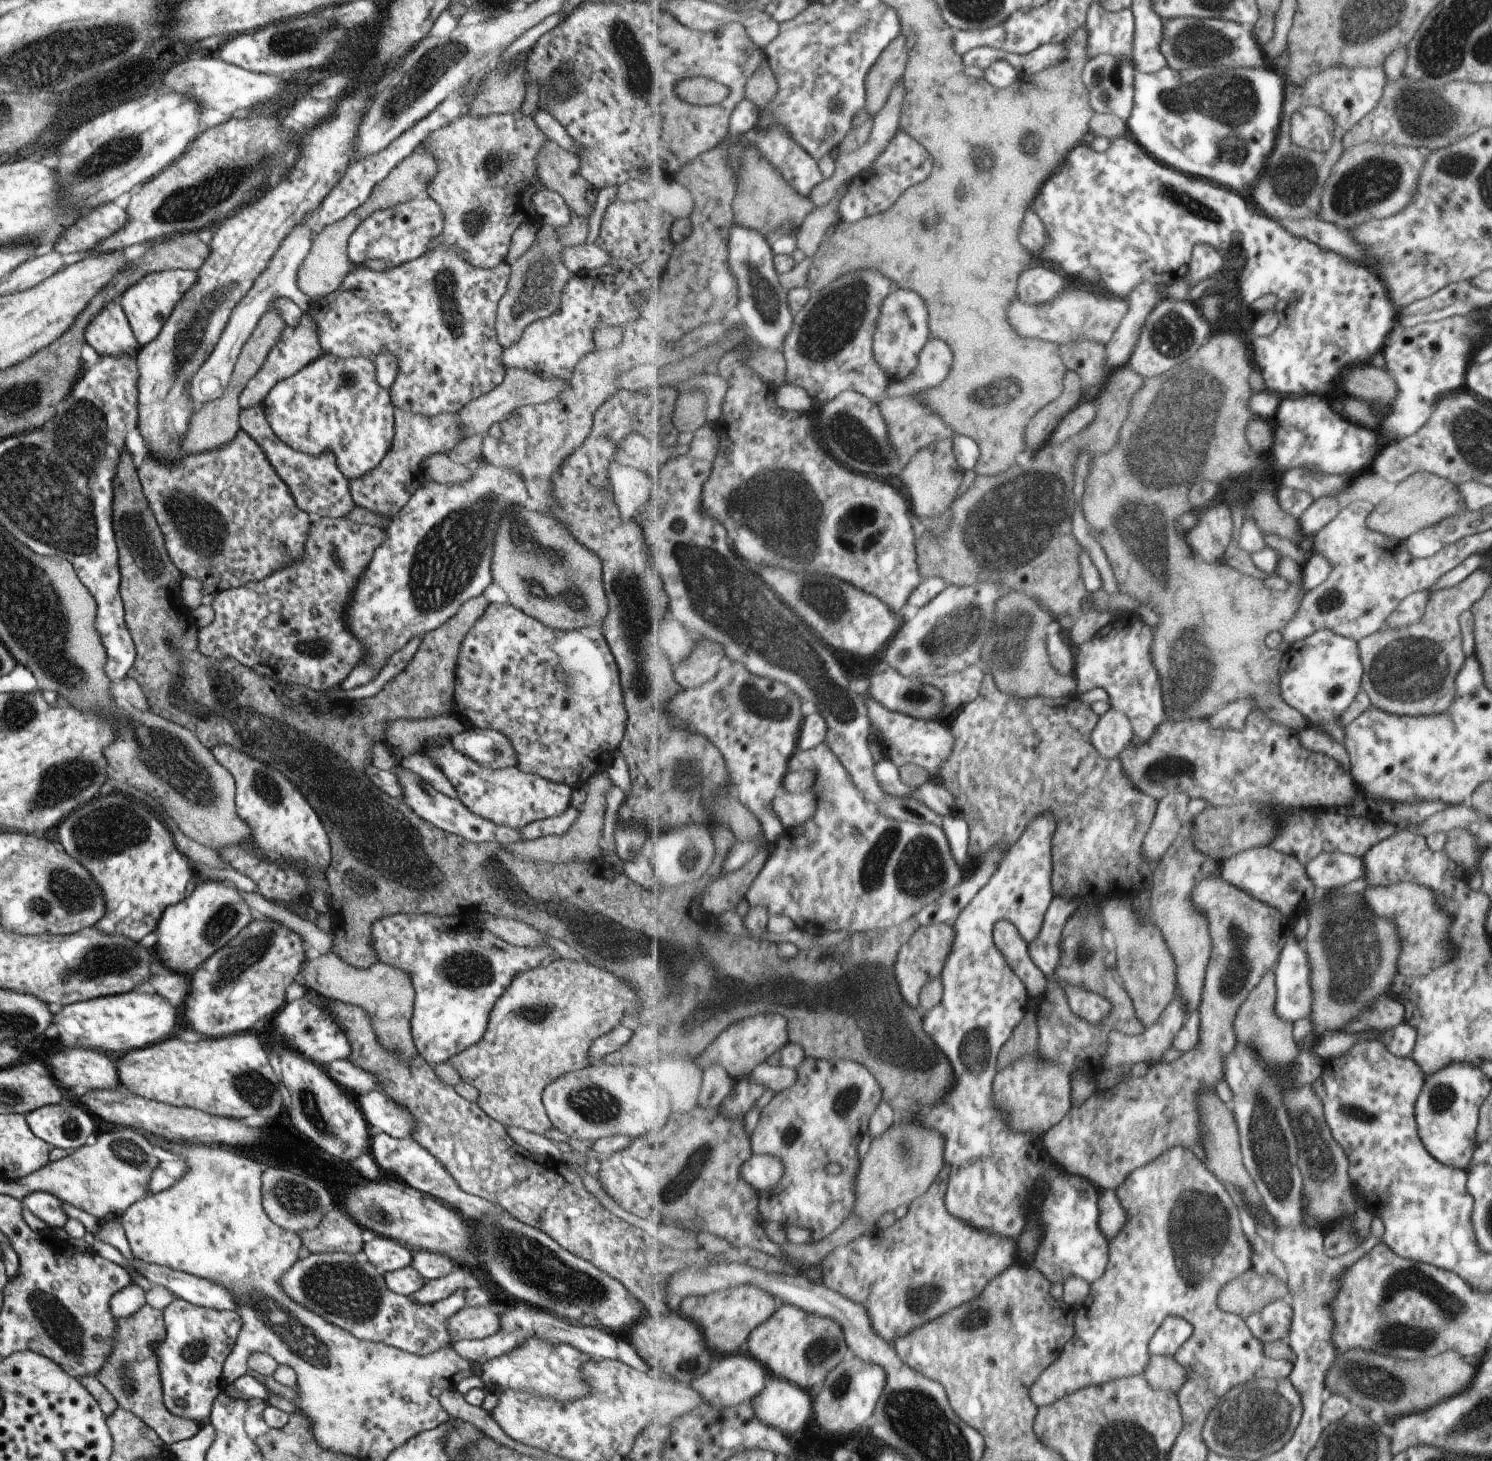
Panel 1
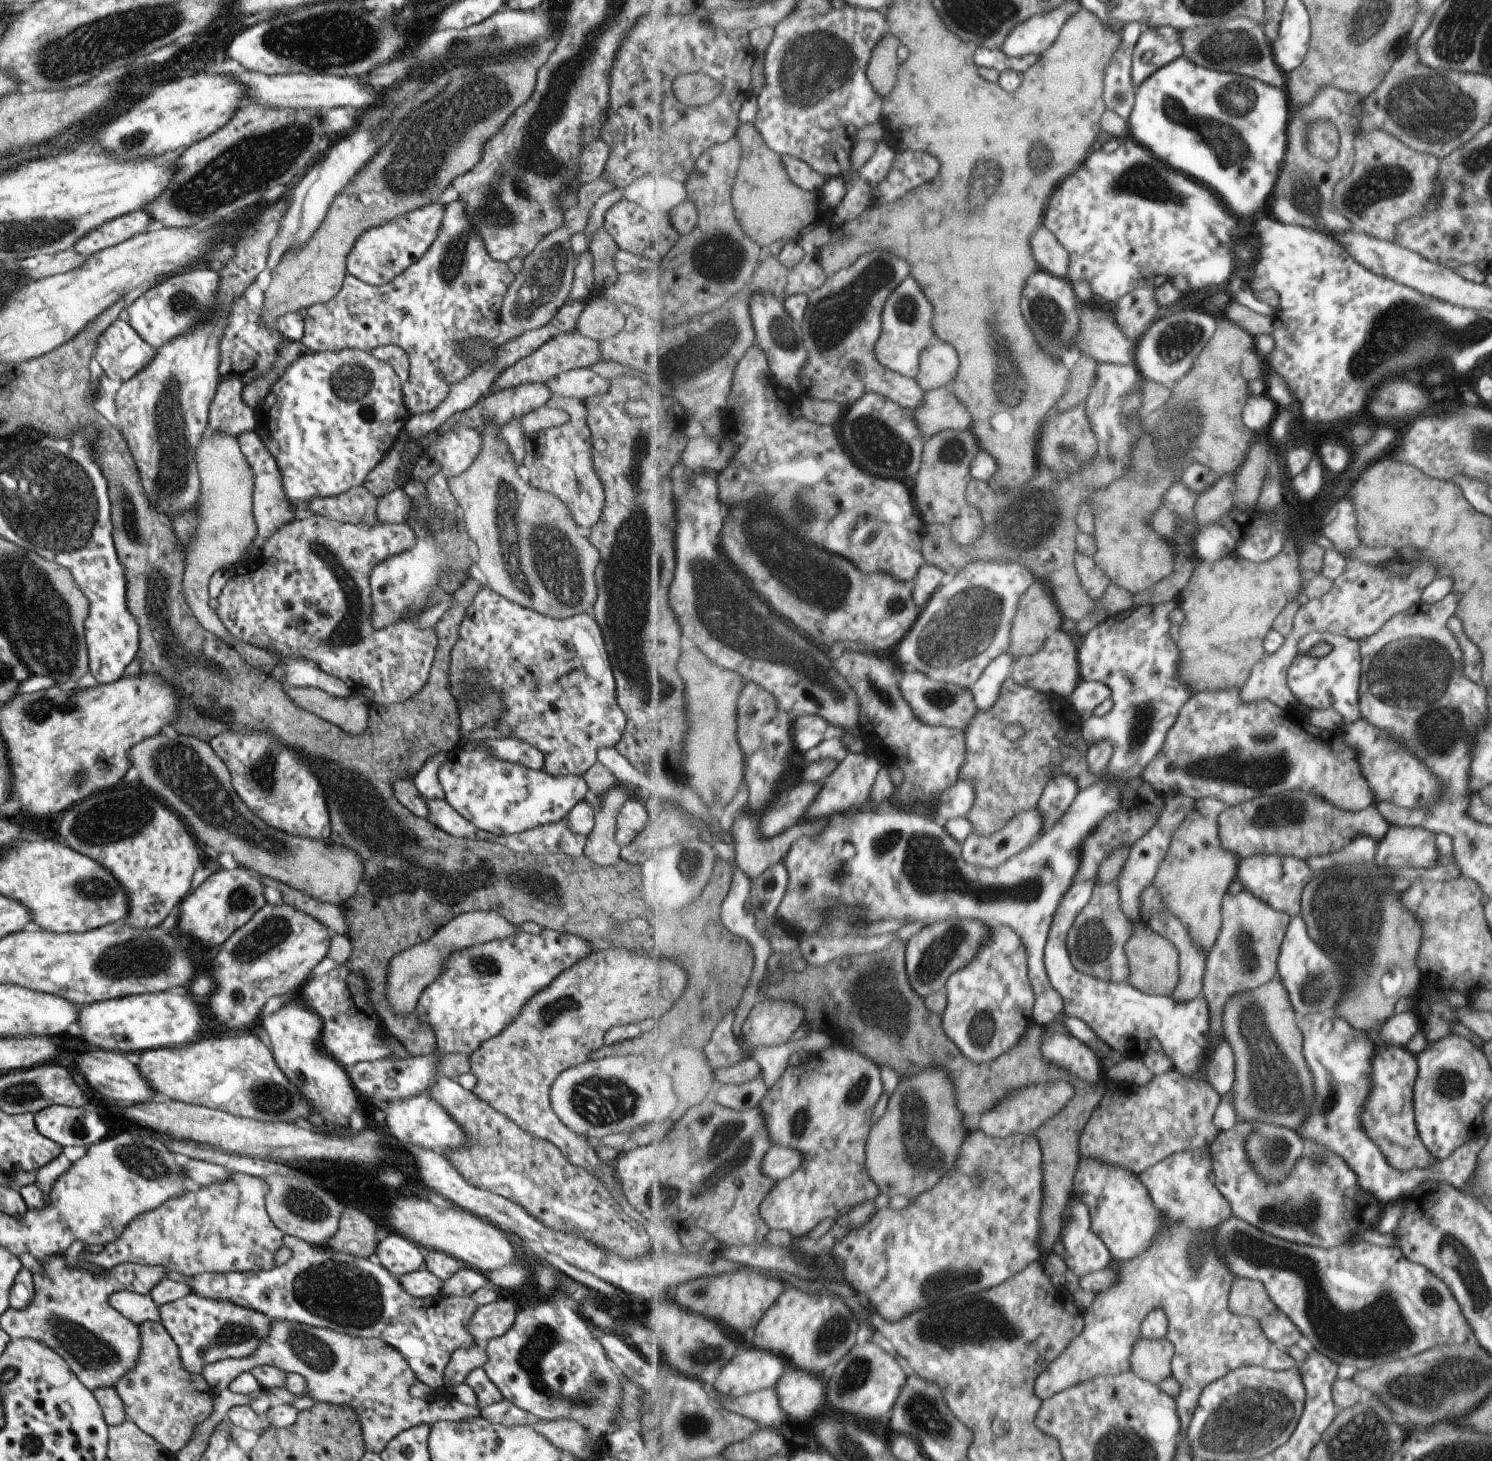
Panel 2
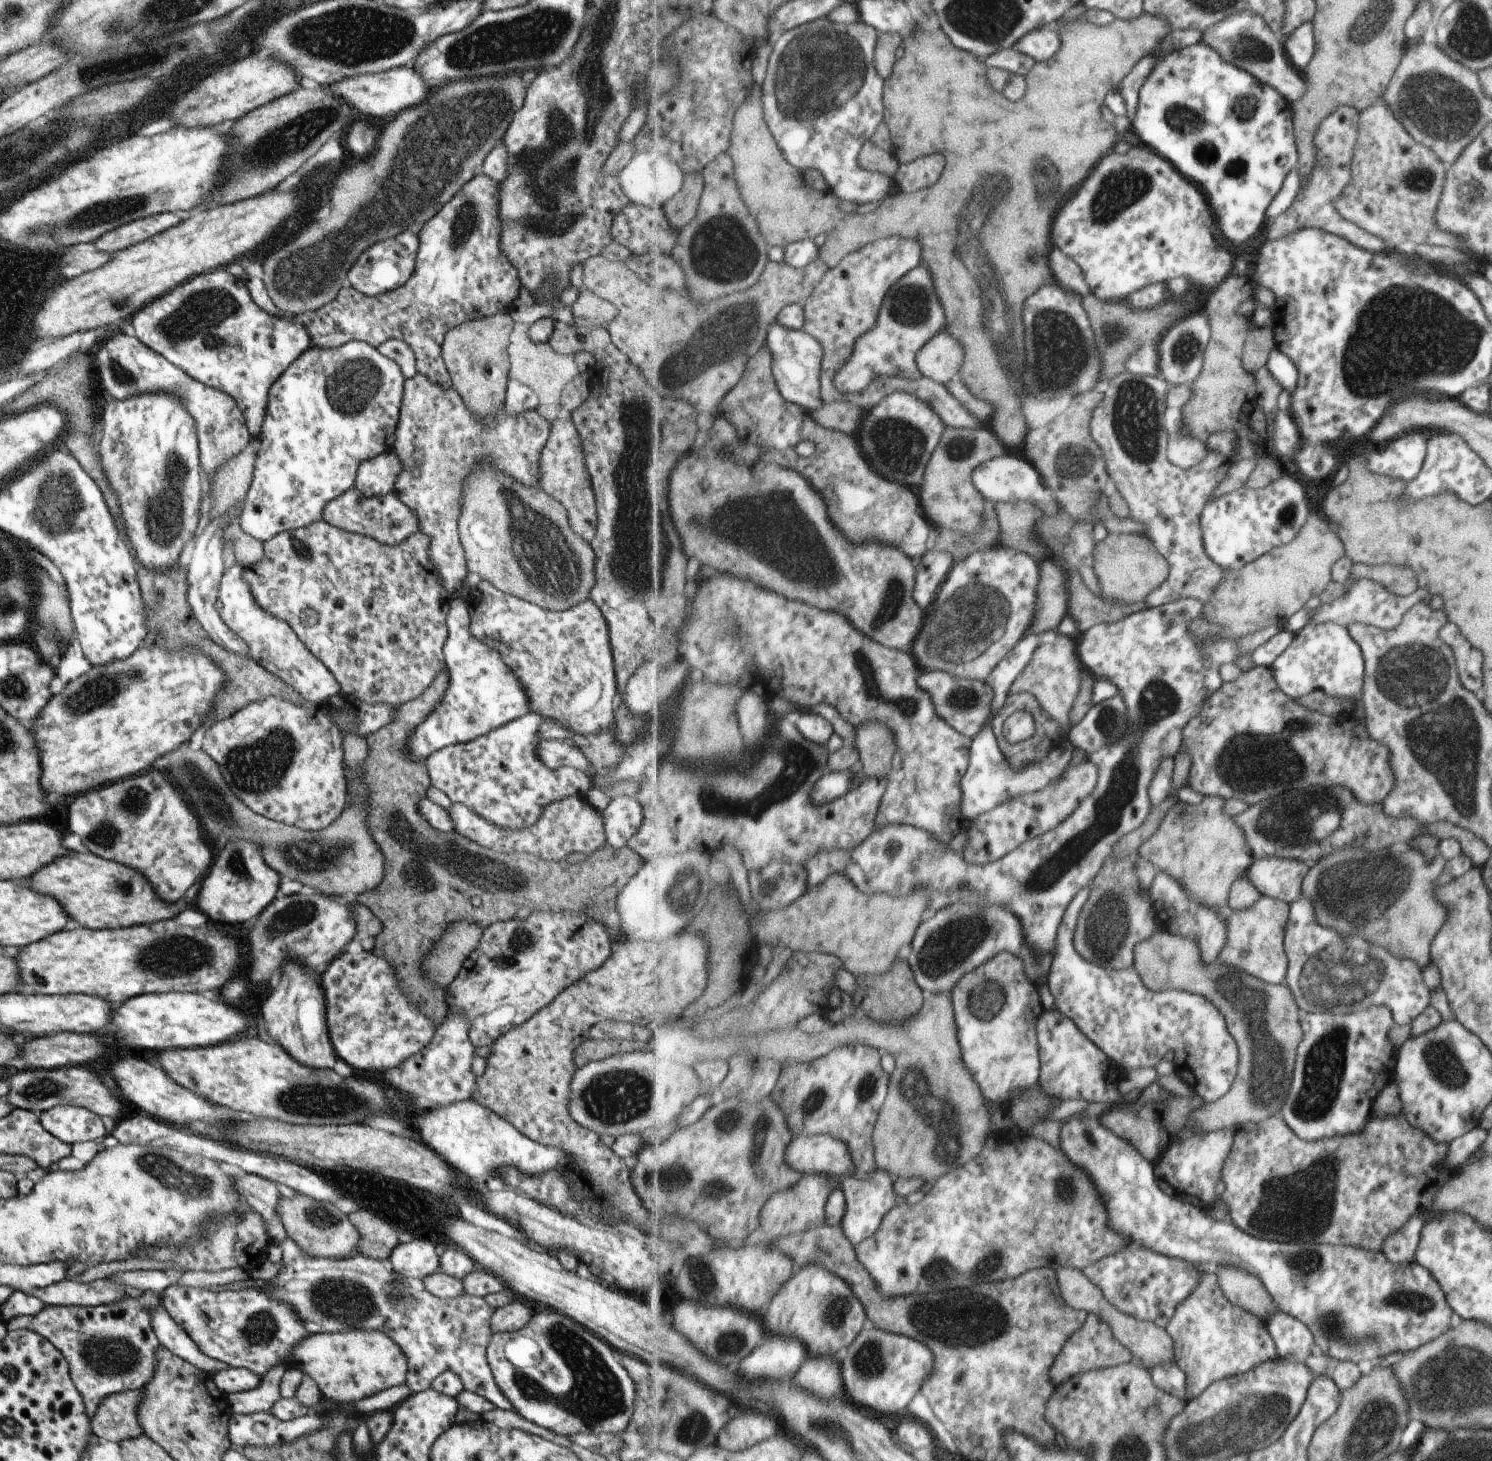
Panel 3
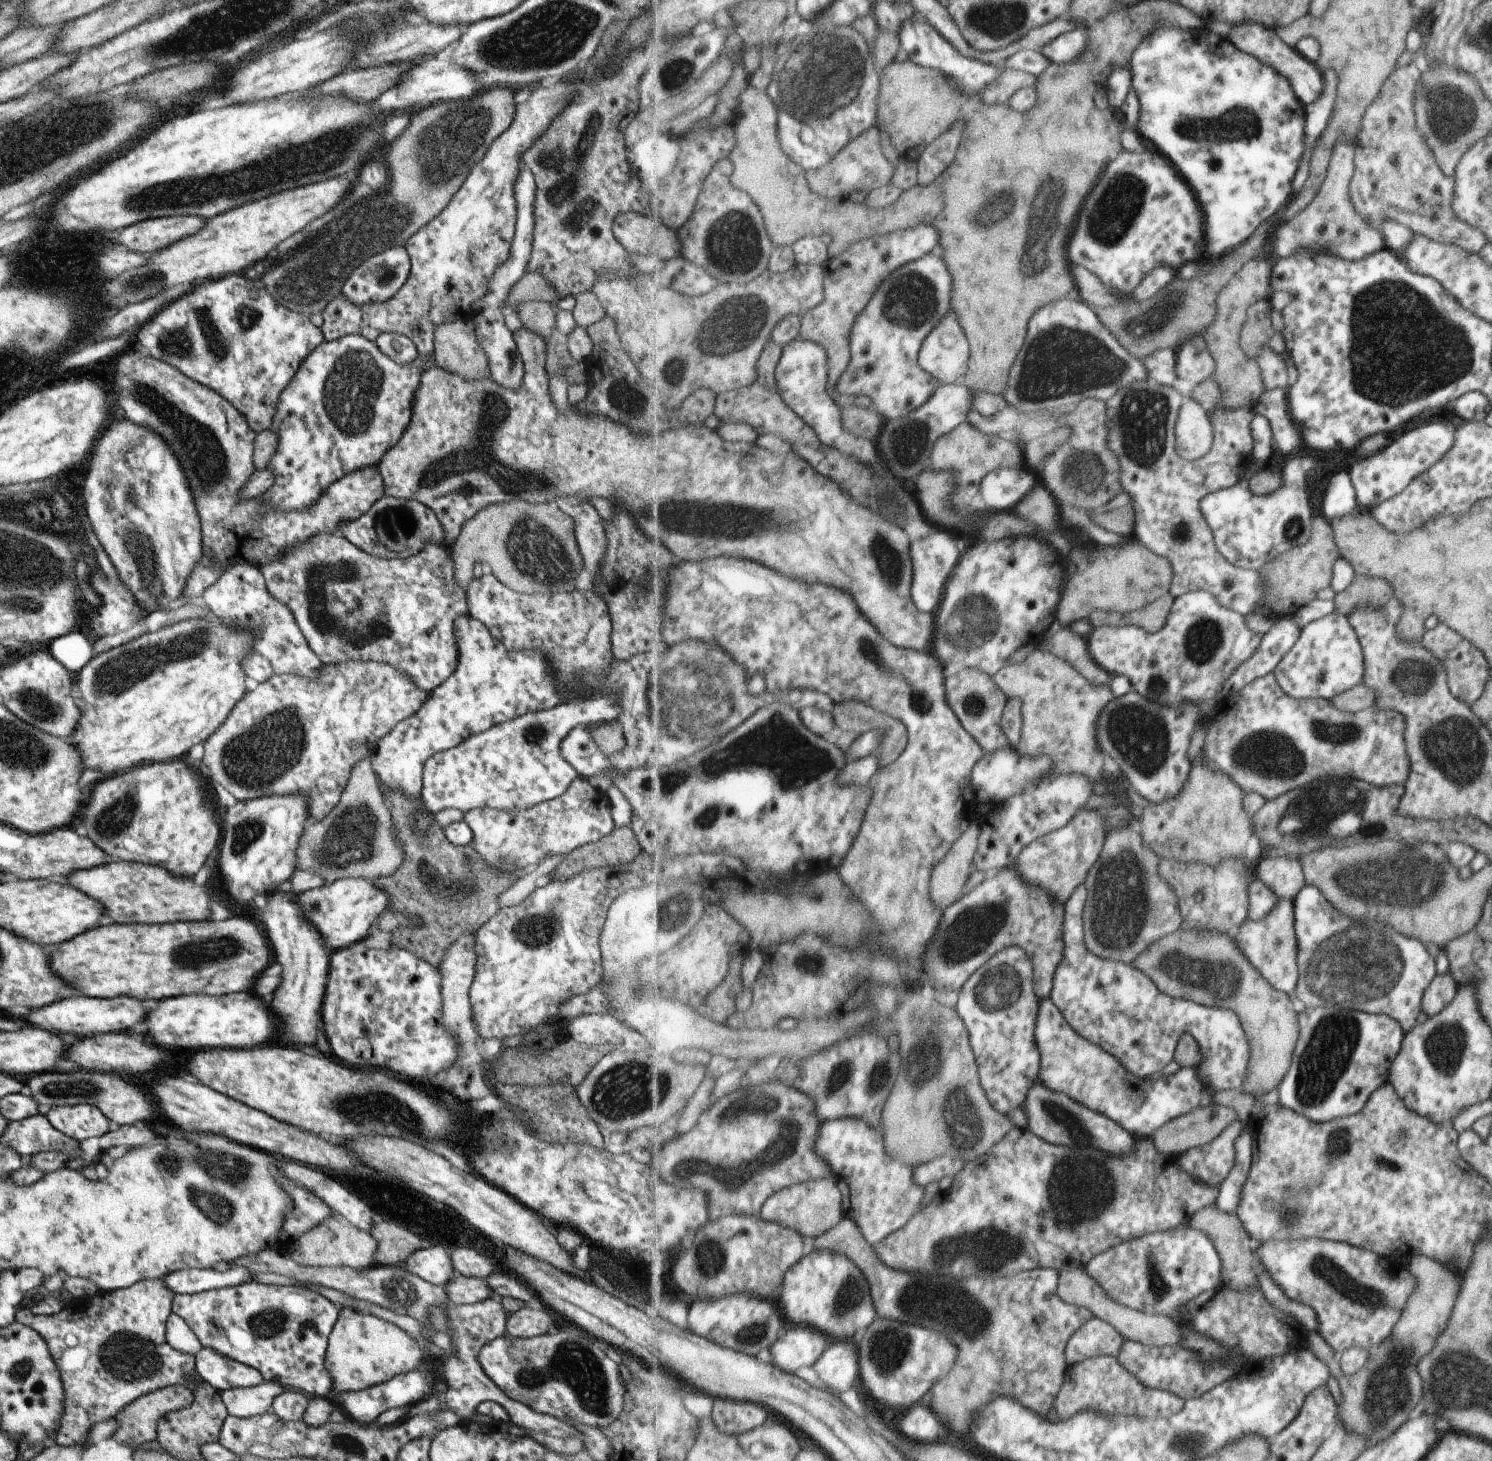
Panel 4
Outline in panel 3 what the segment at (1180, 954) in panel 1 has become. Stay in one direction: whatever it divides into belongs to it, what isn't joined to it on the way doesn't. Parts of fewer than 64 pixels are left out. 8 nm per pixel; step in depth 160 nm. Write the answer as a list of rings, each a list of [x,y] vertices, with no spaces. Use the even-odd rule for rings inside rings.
[[[1211,796],[1196,805],[1179,801],[1166,814],[1161,828],[1142,844],[1138,855],[1175,877],[1193,899],[1227,918],[1232,912],[1231,887],[1250,870],[1255,858],[1245,830],[1227,815],[1225,804],[1225,799]]]

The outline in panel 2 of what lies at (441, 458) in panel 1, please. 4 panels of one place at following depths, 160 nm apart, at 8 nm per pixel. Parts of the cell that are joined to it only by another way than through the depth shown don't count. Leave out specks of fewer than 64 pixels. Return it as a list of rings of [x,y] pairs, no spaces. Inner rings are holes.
[[[487,424],[479,432],[480,451],[474,461],[458,475],[452,476],[448,480],[448,489],[458,506],[459,516],[462,518],[462,524],[466,533],[470,536],[473,546],[476,548],[477,571],[476,574],[483,579],[487,585],[507,601],[518,604],[519,606],[534,610],[536,613],[551,617],[552,619],[566,619],[580,614],[591,614],[594,600],[596,599],[596,580],[594,579],[594,570],[598,566],[599,553],[597,549],[584,537],[581,537],[575,531],[576,522],[566,509],[566,506],[556,496],[551,493],[533,488],[527,481],[523,482],[517,473],[517,466],[512,461],[512,457],[506,449],[505,443],[498,438],[499,427]]]

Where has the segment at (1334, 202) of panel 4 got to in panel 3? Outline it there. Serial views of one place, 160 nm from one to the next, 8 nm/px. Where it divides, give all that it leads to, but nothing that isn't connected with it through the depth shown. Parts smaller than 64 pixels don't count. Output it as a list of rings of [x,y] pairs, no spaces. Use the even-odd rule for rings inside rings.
[[[1349,105],[1335,107],[1329,115],[1319,124],[1314,138],[1317,149],[1317,166],[1311,173],[1308,187],[1302,187],[1297,192],[1291,206],[1279,214],[1275,219],[1271,219],[1267,224],[1266,238],[1269,241],[1285,238],[1293,235],[1295,231],[1309,227],[1320,228],[1325,232],[1340,236],[1357,248],[1368,250],[1369,252],[1381,253],[1387,249],[1385,242],[1373,236],[1370,232],[1364,231],[1351,221],[1341,218],[1335,210],[1333,200],[1338,192],[1345,187],[1350,178],[1350,164],[1354,155],[1354,146],[1357,140],[1357,112]]]

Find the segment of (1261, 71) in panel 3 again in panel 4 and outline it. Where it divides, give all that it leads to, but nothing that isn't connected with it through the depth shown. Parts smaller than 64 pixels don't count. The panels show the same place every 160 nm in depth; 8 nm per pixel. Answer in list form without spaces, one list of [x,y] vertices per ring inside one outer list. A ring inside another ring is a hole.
[[[1247,18],[1233,27],[1227,40],[1239,50],[1257,57],[1263,64],[1277,69],[1293,85],[1295,94],[1304,104],[1315,102],[1321,92],[1322,74],[1314,62],[1302,56],[1302,54],[1291,45],[1288,45],[1279,35],[1278,30],[1265,23],[1255,22]]]

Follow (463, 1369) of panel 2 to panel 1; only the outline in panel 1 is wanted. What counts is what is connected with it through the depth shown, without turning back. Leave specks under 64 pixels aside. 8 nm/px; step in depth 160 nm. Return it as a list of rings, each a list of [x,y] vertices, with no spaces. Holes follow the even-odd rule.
[[[499,1308],[497,1316],[499,1328],[494,1335],[486,1336],[482,1339],[471,1339],[470,1341],[457,1341],[456,1343],[450,1344],[450,1346],[453,1347],[453,1350],[459,1356],[474,1362],[479,1367],[488,1360],[511,1352],[526,1339],[537,1337],[552,1347],[566,1344],[578,1350],[581,1355],[587,1358],[620,1360],[639,1372],[650,1373],[648,1366],[638,1357],[635,1349],[628,1341],[627,1344],[617,1344],[617,1338],[619,1336],[603,1329],[585,1326],[580,1324],[579,1321],[563,1320],[557,1315],[537,1308],[531,1310],[531,1312],[523,1312],[515,1308]]]

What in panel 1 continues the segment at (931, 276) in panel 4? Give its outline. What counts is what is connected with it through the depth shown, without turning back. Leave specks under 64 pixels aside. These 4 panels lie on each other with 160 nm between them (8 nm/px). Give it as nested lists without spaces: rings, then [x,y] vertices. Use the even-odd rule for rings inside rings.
[[[901,288],[891,292],[882,304],[882,314],[874,334],[874,355],[886,375],[893,381],[909,378],[921,365],[921,352],[930,338],[929,308],[924,298]]]

